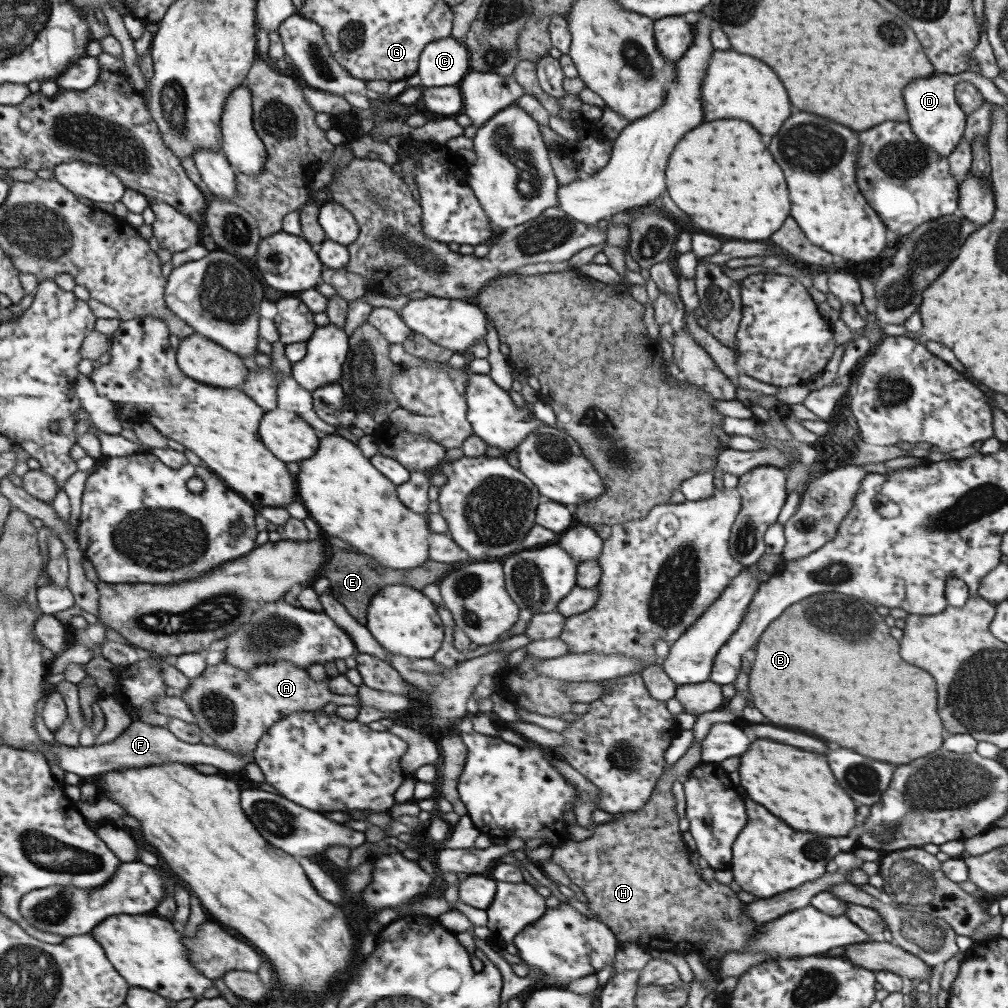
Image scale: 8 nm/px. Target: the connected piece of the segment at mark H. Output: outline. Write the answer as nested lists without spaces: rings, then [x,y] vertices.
[[[693,742],[677,762],[668,770],[664,769],[645,806],[630,813],[611,814],[612,817],[607,822],[594,827],[591,836],[581,841],[569,840],[553,848],[550,858],[551,863],[557,864],[565,871],[571,883],[581,888],[581,892],[587,897],[587,908],[597,915],[599,922],[607,926],[619,946],[636,944],[647,952],[693,952],[706,969],[715,971],[725,952],[744,950],[750,938],[759,930],[759,924],[753,924],[753,921],[743,914],[744,904],[739,902],[736,892],[731,888],[714,878],[710,881],[703,880],[699,865],[689,861],[691,852],[681,840],[671,785],[679,774],[687,775],[701,761],[700,743]]]

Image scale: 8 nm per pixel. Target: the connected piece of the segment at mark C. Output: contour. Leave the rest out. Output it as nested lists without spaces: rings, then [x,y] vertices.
[[[440,38],[421,51],[416,75],[423,87],[457,86],[469,72],[466,48],[458,39]]]

